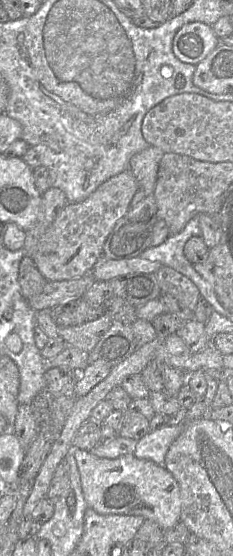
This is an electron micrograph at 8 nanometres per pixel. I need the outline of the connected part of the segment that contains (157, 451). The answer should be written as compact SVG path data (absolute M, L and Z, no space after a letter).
M184 424L167 425L161 429L150 431L137 441L134 456L149 459L159 465L165 465L165 456L171 444L178 438L185 427Z

